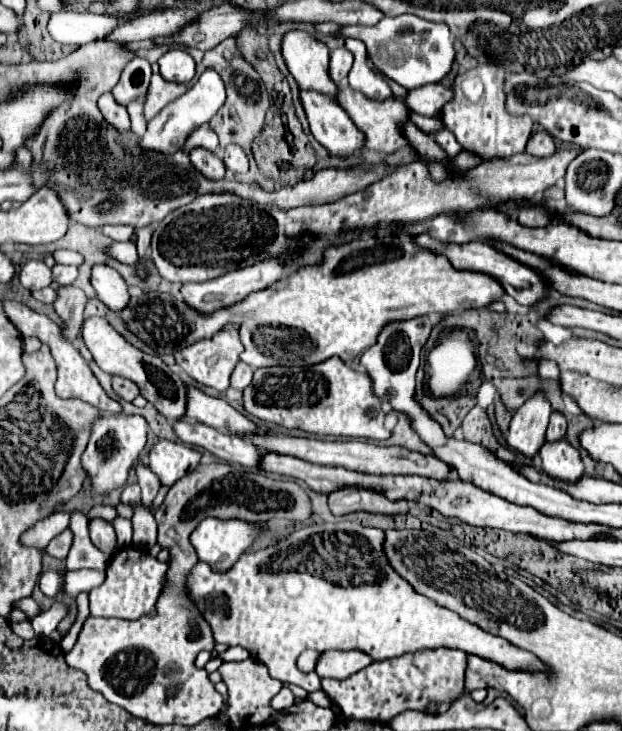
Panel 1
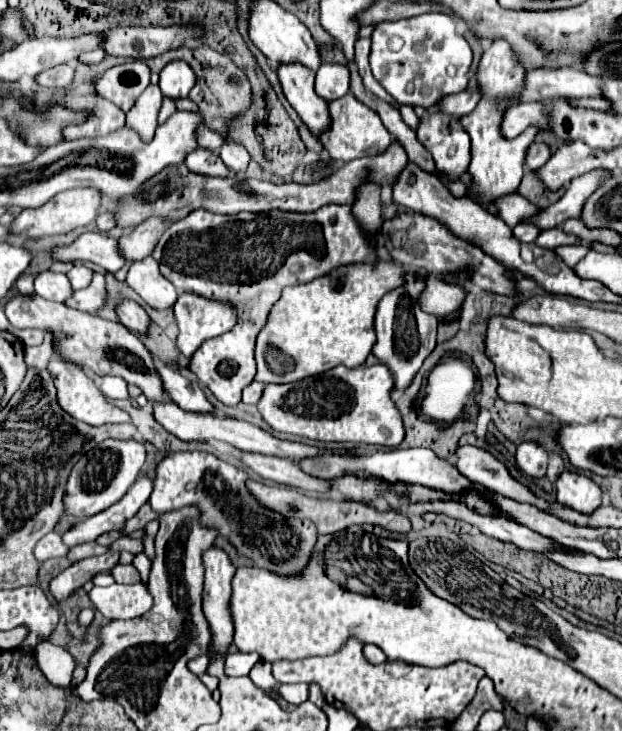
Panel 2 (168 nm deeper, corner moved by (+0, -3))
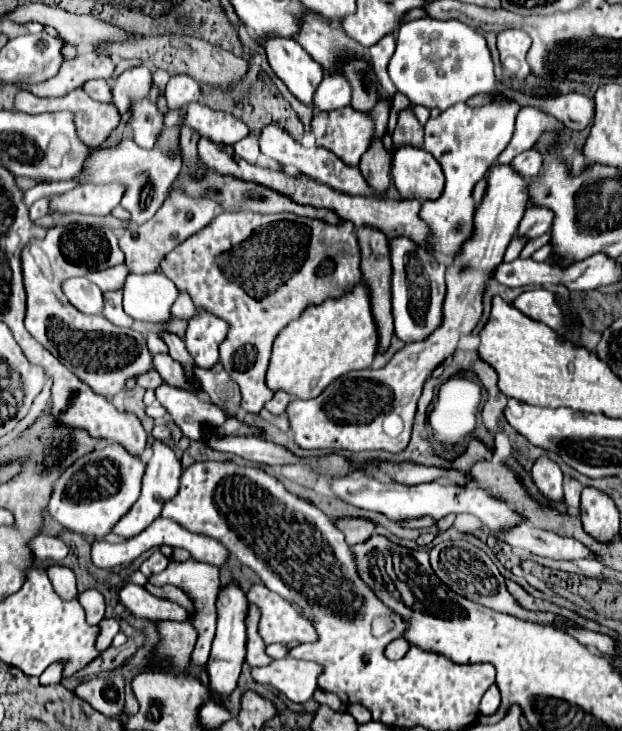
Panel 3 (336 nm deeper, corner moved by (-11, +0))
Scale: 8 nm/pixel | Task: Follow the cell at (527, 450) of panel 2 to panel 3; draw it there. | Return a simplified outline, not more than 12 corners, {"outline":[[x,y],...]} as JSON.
{"outline":[[538,458],[532,480],[548,502],[560,502],[562,470]]}

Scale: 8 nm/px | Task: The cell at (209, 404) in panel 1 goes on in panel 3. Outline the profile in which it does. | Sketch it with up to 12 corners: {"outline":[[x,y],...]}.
{"outline":[[154,354],[164,382],[192,390],[184,370],[168,354]]}

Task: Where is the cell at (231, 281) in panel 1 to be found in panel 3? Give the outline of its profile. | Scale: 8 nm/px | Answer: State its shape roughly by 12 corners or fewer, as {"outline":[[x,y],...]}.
{"outline":[[204,310],[188,322],[186,348],[198,368],[218,362],[228,324]]}

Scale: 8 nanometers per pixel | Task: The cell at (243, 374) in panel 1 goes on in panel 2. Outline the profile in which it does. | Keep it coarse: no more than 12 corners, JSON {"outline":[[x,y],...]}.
{"outline":[[249,383],[243,391],[243,403],[257,403],[263,383]]}

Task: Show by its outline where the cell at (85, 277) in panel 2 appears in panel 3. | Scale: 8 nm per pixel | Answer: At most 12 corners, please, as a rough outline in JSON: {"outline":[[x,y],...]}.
{"outline":[[128,266],[90,272],[86,278],[102,292],[122,290]]}

